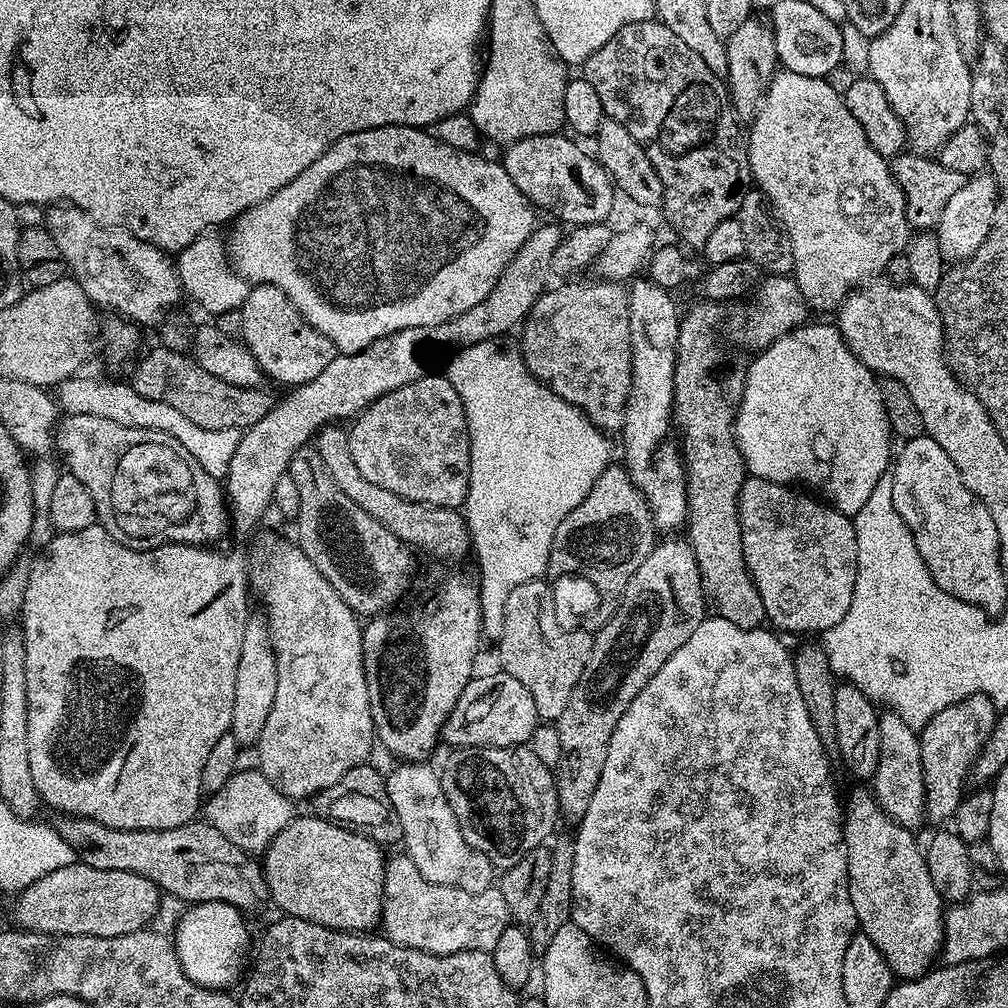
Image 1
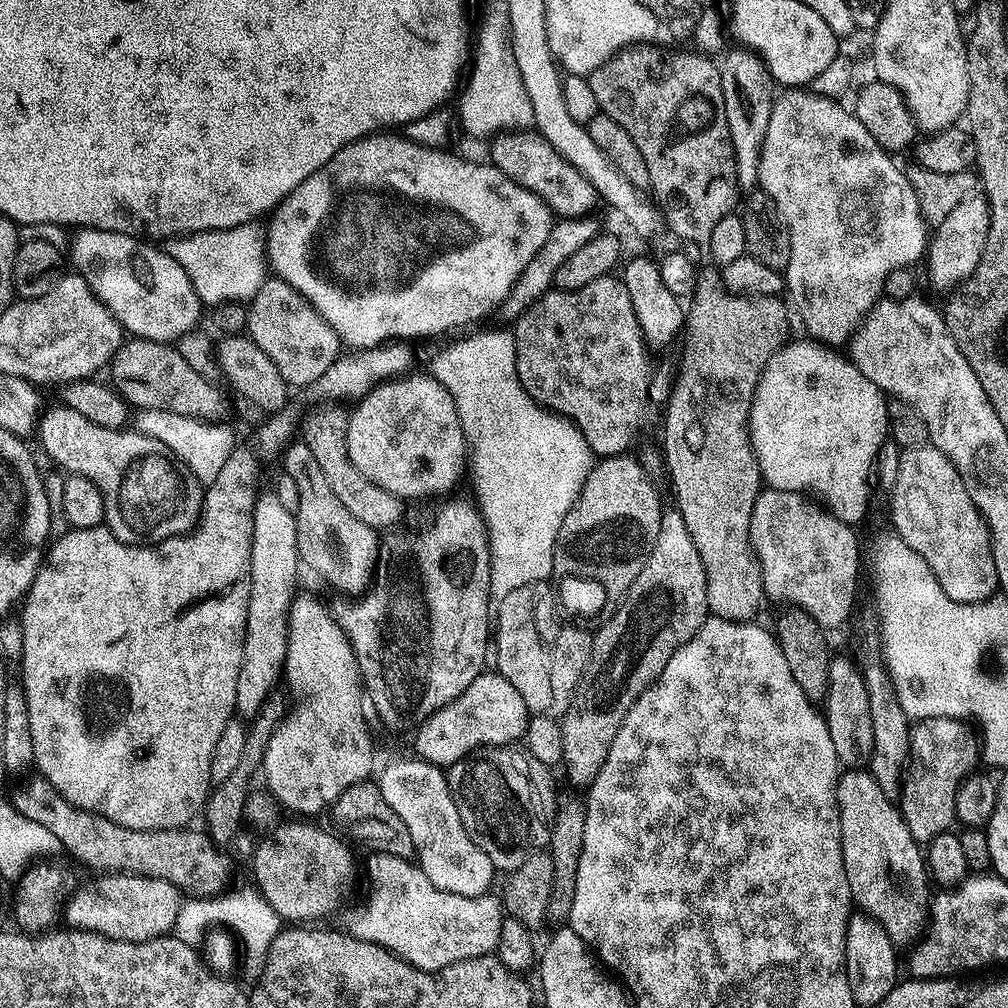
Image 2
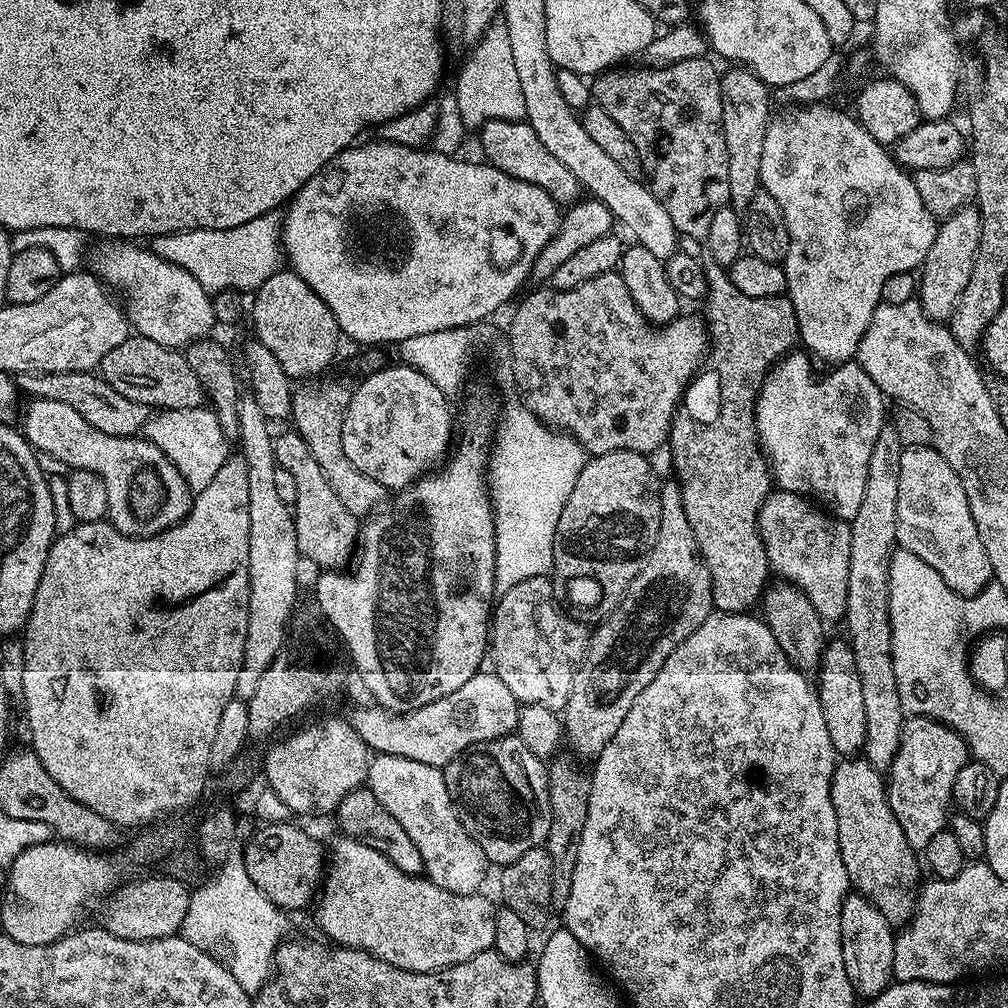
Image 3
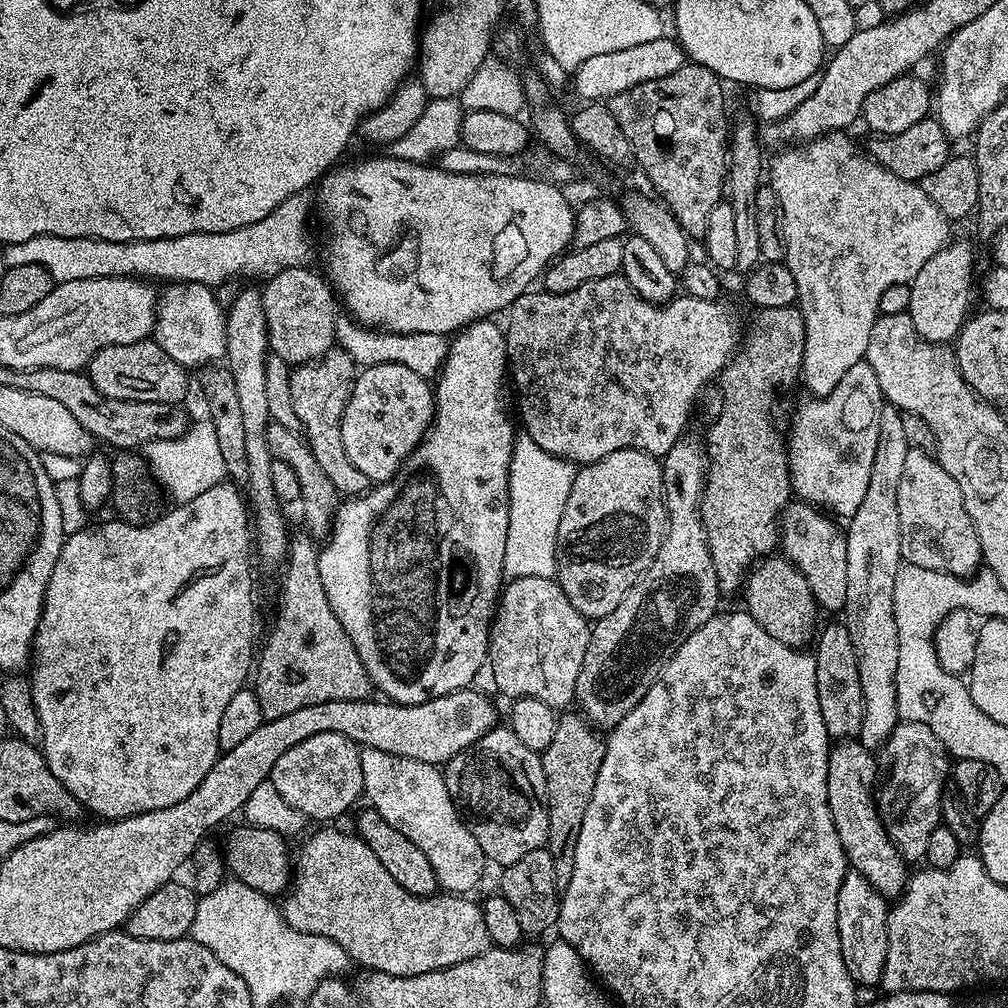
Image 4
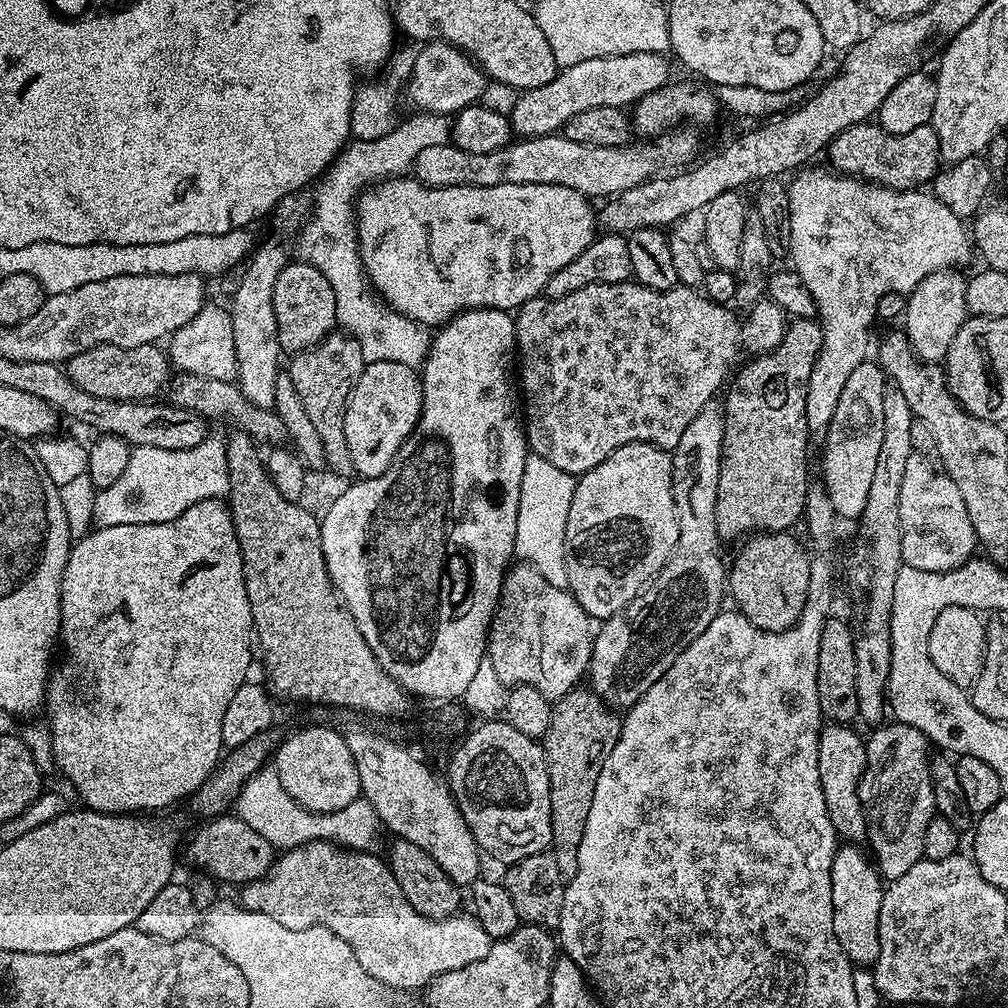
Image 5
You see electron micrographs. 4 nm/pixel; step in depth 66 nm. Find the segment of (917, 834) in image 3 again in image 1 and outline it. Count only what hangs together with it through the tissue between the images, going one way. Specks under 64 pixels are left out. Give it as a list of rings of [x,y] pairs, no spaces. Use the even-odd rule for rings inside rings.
[[[970,694],[950,706],[946,710],[938,710],[919,729],[920,753],[922,754],[922,774],[924,775],[924,815],[936,826],[951,821],[958,810],[961,796],[965,795],[964,780],[969,779],[972,763],[978,754],[992,727],[996,725],[998,709],[993,700],[986,694]]]

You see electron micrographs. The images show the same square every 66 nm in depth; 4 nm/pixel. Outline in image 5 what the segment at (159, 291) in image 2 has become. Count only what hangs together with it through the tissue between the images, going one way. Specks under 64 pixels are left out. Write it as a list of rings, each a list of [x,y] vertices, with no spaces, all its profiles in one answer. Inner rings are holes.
[[[212,302],[205,303],[202,310],[198,310],[198,314],[194,314],[194,318],[190,318],[190,322],[186,322],[186,326],[177,329],[171,333],[166,340],[166,355],[173,369],[179,370],[181,373],[189,372],[195,376],[201,376],[207,380],[236,380],[236,355],[234,354],[234,322],[232,321],[232,313],[227,307],[219,308]]]

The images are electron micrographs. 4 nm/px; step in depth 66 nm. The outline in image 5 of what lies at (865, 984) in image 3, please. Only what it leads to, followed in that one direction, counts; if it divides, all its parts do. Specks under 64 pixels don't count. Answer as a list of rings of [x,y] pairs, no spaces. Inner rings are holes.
[[[844,842],[834,854],[834,866],[830,870],[830,898],[834,902],[834,934],[838,938],[838,946],[847,954],[848,959],[856,966],[871,966],[876,963],[880,950],[878,936],[878,914],[882,910],[885,881],[882,879],[875,863],[858,849],[855,843]]]

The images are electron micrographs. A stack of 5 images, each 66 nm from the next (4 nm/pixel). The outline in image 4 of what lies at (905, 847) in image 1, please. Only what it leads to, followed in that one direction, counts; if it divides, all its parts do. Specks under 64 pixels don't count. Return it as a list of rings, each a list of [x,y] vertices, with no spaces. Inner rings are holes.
[[[849,738],[841,740],[829,751],[828,754],[828,801],[830,802],[830,814],[834,818],[834,830],[838,830],[838,838],[842,842],[842,850],[846,854],[849,865],[855,871],[860,872],[868,879],[870,886],[878,890],[886,898],[899,897],[908,885],[910,875],[909,865],[894,842],[888,836],[888,830],[884,826],[880,810],[876,806],[874,793],[878,788],[878,760],[873,749],[860,744],[859,739]]]

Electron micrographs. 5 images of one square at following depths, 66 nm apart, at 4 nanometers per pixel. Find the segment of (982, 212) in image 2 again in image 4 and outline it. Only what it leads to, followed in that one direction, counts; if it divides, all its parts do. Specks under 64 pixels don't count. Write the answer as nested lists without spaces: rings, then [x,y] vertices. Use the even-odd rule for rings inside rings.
[[[955,240],[938,250],[938,254],[930,258],[930,262],[922,266],[922,270],[918,270],[910,285],[910,306],[907,314],[914,322],[917,334],[932,344],[948,344],[955,341],[960,334],[960,327],[970,315],[968,303],[972,300],[972,248],[964,240]]]

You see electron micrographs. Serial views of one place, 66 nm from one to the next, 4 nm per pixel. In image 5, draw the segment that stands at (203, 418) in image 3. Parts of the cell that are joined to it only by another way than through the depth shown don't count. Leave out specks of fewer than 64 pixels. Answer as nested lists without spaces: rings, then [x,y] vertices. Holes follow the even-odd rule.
[[[208,434],[205,440],[193,449],[133,447],[130,462],[122,478],[118,478],[114,486],[106,486],[97,491],[93,506],[93,525],[105,528],[170,522],[198,502],[227,497],[228,475],[224,441],[223,435]]]

